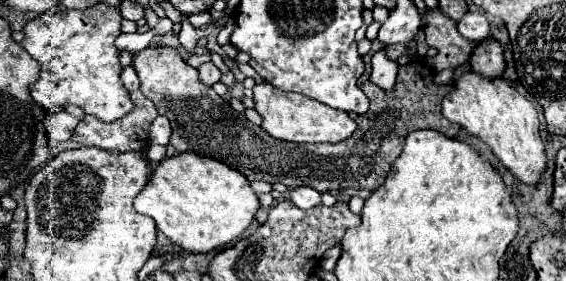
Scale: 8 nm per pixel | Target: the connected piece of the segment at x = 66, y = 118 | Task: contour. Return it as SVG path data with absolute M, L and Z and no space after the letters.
M66 112L48 113L46 120L44 120L44 128L49 140L56 142L64 142L64 140L70 140L74 128L78 124L78 118L66 114Z

